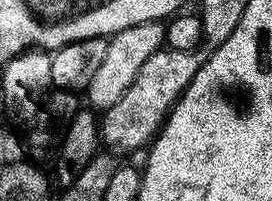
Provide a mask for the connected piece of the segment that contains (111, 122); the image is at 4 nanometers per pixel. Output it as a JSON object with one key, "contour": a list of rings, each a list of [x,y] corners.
{"contour":[[[158,49],[142,68],[139,68],[136,79],[122,98],[112,107],[105,109],[100,122],[100,137],[105,147],[116,150],[143,151],[155,139],[159,129],[164,125],[176,99],[192,82],[198,72],[202,58],[196,50]]]}

